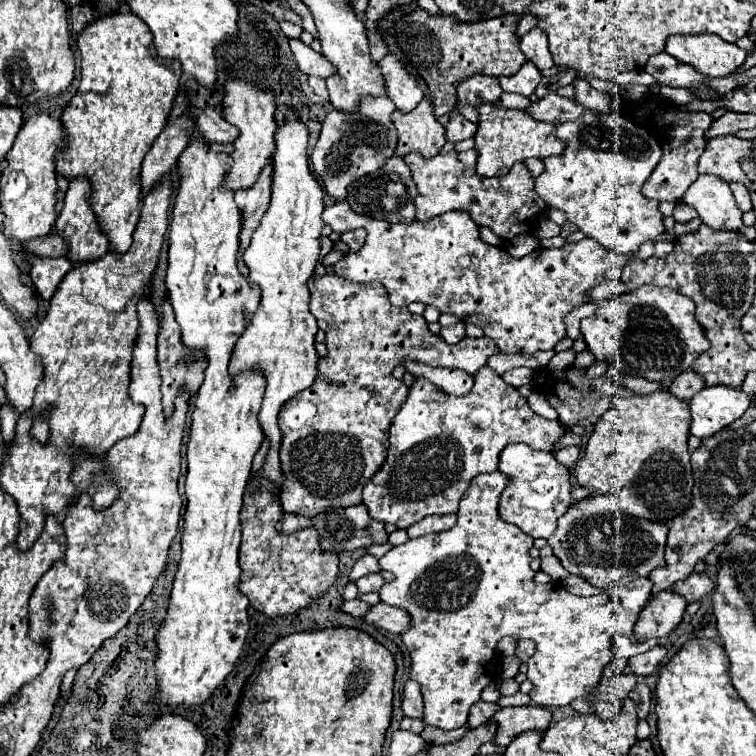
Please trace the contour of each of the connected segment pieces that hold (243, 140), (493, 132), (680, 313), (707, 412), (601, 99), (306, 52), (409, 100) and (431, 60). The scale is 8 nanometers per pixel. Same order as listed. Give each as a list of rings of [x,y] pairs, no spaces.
[[[229,80],[229,82],[225,82],[223,114],[225,114],[225,120],[229,120],[241,132],[237,142],[233,144],[235,146],[235,152],[231,154],[233,164],[231,164],[231,170],[229,170],[229,176],[225,182],[227,182],[229,190],[233,190],[233,192],[247,190],[247,188],[255,186],[255,182],[259,180],[263,168],[269,164],[269,158],[273,154],[273,146],[275,146],[273,134],[277,128],[273,94],[263,92],[243,80]]]
[[[481,104],[481,106],[477,106],[477,112],[479,112],[479,122],[477,122],[477,134],[475,134],[475,150],[479,152],[479,156],[477,156],[477,174],[479,176],[487,176],[487,178],[501,176],[501,174],[509,172],[515,162],[523,162],[527,158],[559,156],[565,148],[563,142],[559,138],[555,138],[551,124],[537,122],[521,110],[503,110],[503,108],[495,108],[493,104]]]
[[[641,286],[631,292],[623,292],[615,298],[605,300],[603,306],[595,310],[595,314],[587,320],[581,320],[581,334],[587,342],[587,348],[597,360],[607,360],[611,368],[627,376],[643,376],[649,380],[657,380],[669,384],[673,376],[689,370],[697,356],[709,348],[707,338],[703,336],[703,328],[693,316],[695,304],[683,294],[671,288],[659,286]]]
[[[731,386],[703,388],[689,400],[691,434],[697,438],[713,436],[745,414],[751,396]]]
[[[581,78],[573,80],[573,88],[575,88],[573,100],[577,104],[581,104],[583,108],[595,110],[595,112],[607,112],[609,110],[609,96],[591,88],[587,80],[581,80]]]
[[[289,40],[289,44],[291,44],[291,52],[295,56],[295,62],[303,74],[319,76],[323,80],[327,80],[329,76],[335,76],[333,64],[325,56],[315,52],[311,46],[305,46],[301,40]]]
[[[387,54],[379,62],[379,68],[381,68],[381,76],[385,80],[385,94],[393,100],[397,110],[409,112],[423,100],[423,90],[419,88],[415,78],[411,74],[407,74],[407,70],[403,68],[403,64],[397,58]]]
[[[415,8],[413,12],[407,12],[405,16],[401,16],[401,20],[397,20],[393,36],[395,44],[403,52],[401,62],[405,64],[405,68],[409,64],[411,70],[419,70],[433,98],[435,112],[443,116],[455,110],[455,88],[465,78],[483,73],[498,78],[519,72],[527,58],[519,50],[519,38],[515,36],[517,24],[519,16],[515,14],[503,14],[481,22],[457,22],[457,18],[453,16],[429,14],[423,8]]]

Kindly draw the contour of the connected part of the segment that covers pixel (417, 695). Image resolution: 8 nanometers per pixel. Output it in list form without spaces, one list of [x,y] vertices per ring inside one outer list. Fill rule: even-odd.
[[[407,680],[403,692],[403,712],[409,718],[423,718],[423,696],[421,684],[415,680]]]

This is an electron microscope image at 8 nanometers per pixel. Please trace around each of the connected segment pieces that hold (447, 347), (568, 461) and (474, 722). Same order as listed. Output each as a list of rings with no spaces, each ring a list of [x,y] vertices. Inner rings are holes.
[[[325,274],[323,278],[319,280],[309,280],[309,290],[311,290],[311,314],[317,318],[317,324],[319,328],[327,334],[327,356],[319,360],[319,374],[313,382],[311,388],[303,390],[301,394],[297,394],[293,400],[285,402],[285,406],[281,408],[281,414],[279,414],[279,428],[283,430],[283,446],[281,446],[281,464],[283,464],[283,470],[285,470],[285,494],[281,494],[281,504],[283,504],[283,512],[295,512],[295,514],[301,514],[301,516],[313,516],[313,514],[319,514],[327,508],[347,508],[347,506],[353,506],[353,504],[359,504],[361,502],[361,490],[365,486],[365,482],[381,468],[381,464],[385,462],[387,458],[387,430],[389,430],[389,424],[391,420],[395,418],[395,414],[399,412],[401,404],[407,400],[407,386],[403,384],[403,380],[397,380],[393,378],[393,368],[399,366],[399,364],[405,364],[407,360],[413,360],[413,362],[421,362],[421,364],[427,364],[427,366],[433,366],[433,368],[459,368],[471,376],[477,374],[477,370],[481,370],[483,366],[487,366],[487,360],[499,352],[499,348],[495,346],[495,342],[487,336],[483,338],[463,338],[459,344],[447,344],[441,336],[435,336],[429,332],[427,328],[427,322],[423,316],[417,316],[417,314],[411,314],[407,308],[397,308],[389,302],[389,294],[385,290],[385,286],[381,286],[379,282],[371,282],[371,284],[357,284],[357,282],[351,282],[351,280],[345,280],[341,276],[335,276],[335,274]]]
[[[567,446],[567,448],[561,448],[555,452],[555,458],[565,466],[565,468],[571,468],[577,458],[579,458],[579,446]]]
[[[479,700],[479,702],[475,702],[473,708],[469,710],[469,722],[467,722],[467,724],[469,724],[471,728],[483,726],[483,724],[487,724],[487,722],[493,718],[493,714],[495,714],[497,710],[501,710],[501,706],[497,706],[497,704],[487,704],[487,702]]]

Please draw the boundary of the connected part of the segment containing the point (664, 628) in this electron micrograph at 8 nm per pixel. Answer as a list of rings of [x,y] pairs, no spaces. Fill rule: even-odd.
[[[673,590],[657,592],[639,612],[639,620],[635,624],[637,640],[645,642],[649,638],[665,638],[675,626],[679,626],[685,608],[687,600],[681,594]]]

